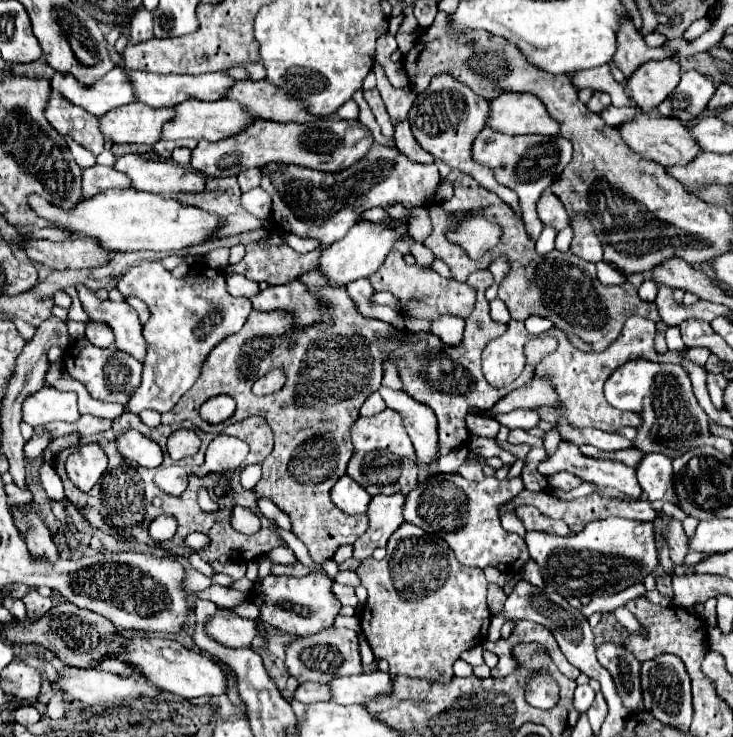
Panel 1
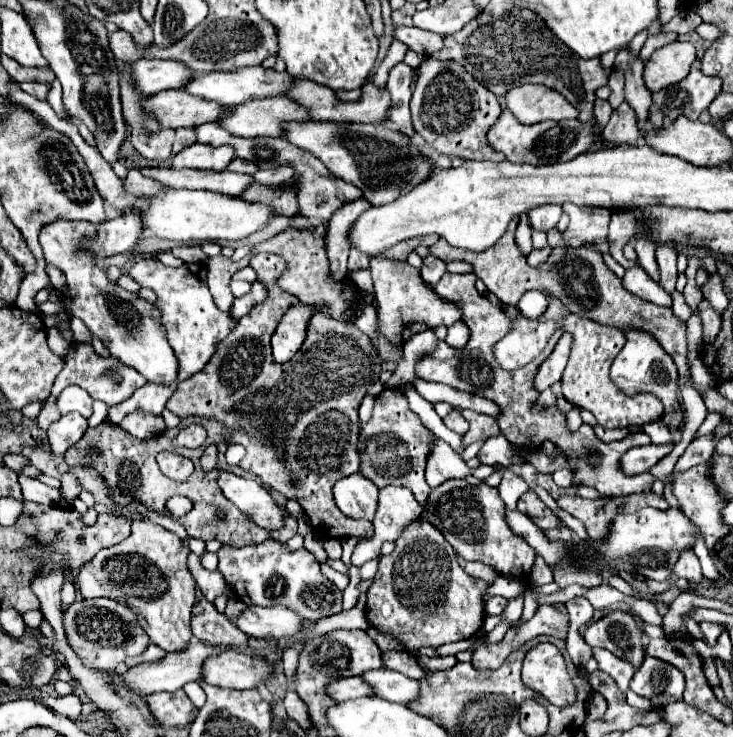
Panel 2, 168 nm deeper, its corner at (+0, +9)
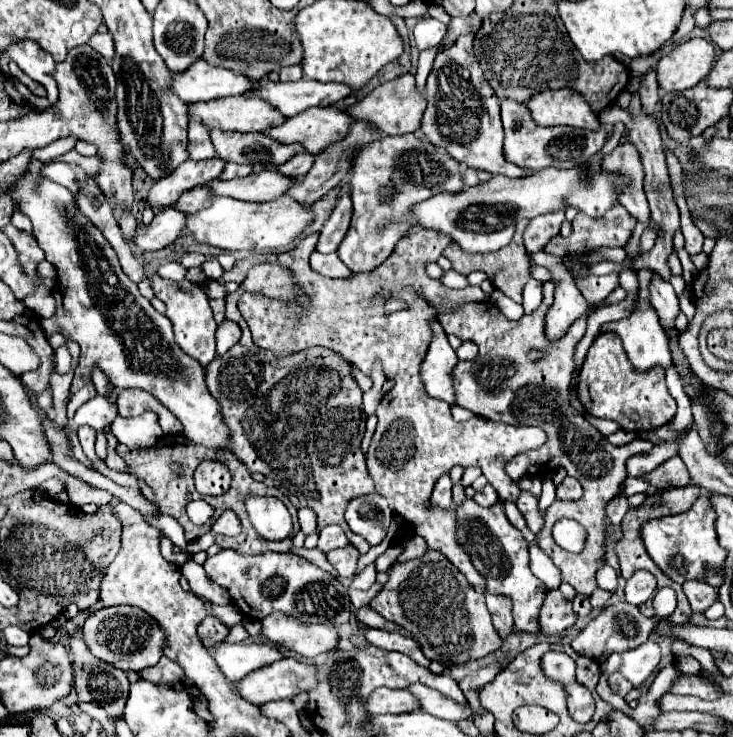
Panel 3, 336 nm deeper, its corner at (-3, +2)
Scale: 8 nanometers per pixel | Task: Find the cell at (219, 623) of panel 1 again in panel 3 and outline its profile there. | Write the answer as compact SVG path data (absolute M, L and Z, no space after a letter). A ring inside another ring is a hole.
M273 613L261 619L261 635L273 645L295 651L303 657L317 657L337 647L337 629L331 625L301 623L285 613Z

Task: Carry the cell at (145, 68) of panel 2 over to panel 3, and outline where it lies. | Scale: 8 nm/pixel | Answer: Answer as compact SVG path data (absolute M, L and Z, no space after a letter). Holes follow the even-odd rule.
M203 59L193 63L189 71L181 71L181 75L171 77L171 91L183 103L243 95L249 89L253 89L253 83L245 75L233 73L223 67L213 67Z

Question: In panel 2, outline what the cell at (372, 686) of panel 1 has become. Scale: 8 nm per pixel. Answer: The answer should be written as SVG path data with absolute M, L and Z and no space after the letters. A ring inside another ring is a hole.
M380 668L376 672L366 672L366 674L362 674L362 678L374 688L376 696L390 700L390 702L410 704L410 702L418 700L418 696L420 696L418 680L408 678L400 672L388 670L388 668Z

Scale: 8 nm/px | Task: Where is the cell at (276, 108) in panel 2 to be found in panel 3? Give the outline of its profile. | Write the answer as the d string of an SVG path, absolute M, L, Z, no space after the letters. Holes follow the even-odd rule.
M309 107L301 111L301 115L287 117L281 127L269 127L269 131L261 131L279 143L299 143L311 155L317 155L327 145L341 141L353 119L341 111L339 107Z

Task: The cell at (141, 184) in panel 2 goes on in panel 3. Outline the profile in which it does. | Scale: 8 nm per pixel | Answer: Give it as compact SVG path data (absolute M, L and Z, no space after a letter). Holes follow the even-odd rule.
M195 187L195 191L187 191L187 193L181 193L177 203L169 205L181 213L191 213L191 211L197 211L203 207L203 201L207 201L211 195L207 193L207 189L203 187Z

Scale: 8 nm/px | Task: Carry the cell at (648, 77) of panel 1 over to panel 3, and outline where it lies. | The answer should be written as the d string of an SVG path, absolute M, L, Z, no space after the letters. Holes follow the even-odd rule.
M689 39L667 51L657 63L657 81L665 91L695 87L711 71L715 47L707 39Z

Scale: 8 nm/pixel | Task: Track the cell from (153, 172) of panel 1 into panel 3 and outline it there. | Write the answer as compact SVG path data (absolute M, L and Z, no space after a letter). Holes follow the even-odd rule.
M263 169L261 173L253 173L245 179L213 179L205 187L209 189L211 195L227 195L239 201L251 201L251 203L265 203L269 199L281 197L289 187L293 179L287 179L285 175L273 171L273 169Z

